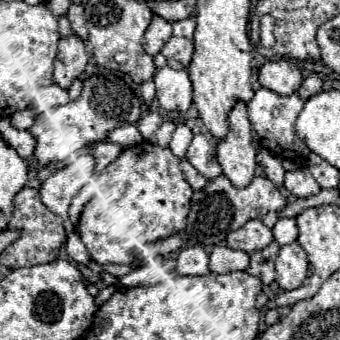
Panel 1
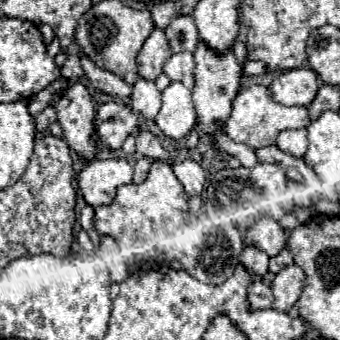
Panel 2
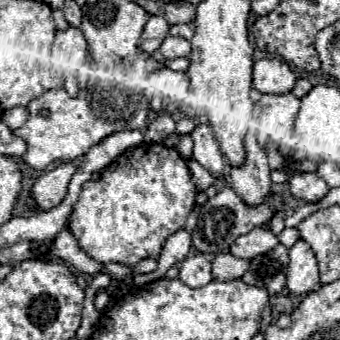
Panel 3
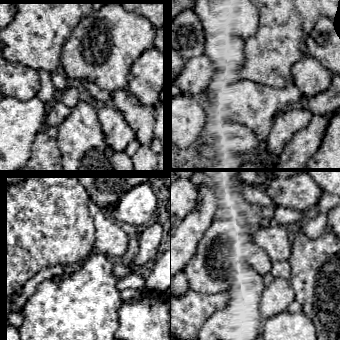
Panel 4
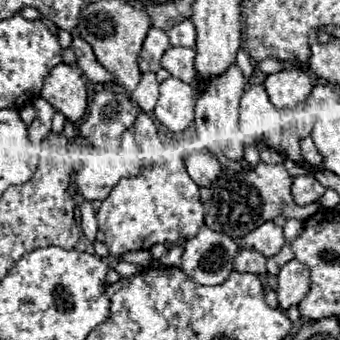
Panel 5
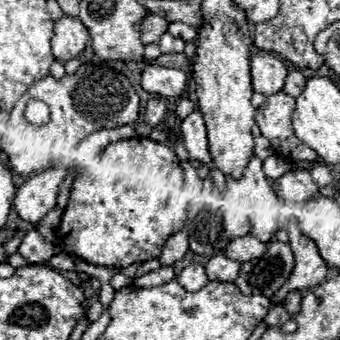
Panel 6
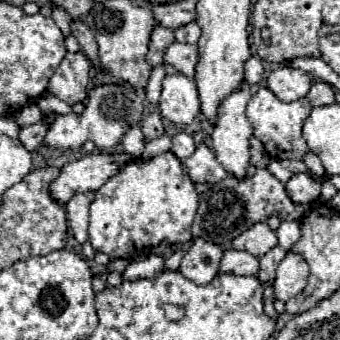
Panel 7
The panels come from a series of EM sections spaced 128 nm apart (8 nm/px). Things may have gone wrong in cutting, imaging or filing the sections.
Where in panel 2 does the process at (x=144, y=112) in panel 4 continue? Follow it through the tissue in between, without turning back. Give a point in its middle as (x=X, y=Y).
(x=104, y=81)

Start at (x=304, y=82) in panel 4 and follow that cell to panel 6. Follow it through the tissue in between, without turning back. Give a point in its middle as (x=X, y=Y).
(x=268, y=72)

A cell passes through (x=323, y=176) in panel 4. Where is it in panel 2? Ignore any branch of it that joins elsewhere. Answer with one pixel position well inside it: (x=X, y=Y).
(x=335, y=152)

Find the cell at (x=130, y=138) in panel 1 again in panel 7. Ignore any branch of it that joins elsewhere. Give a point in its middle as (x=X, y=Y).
(x=134, y=141)

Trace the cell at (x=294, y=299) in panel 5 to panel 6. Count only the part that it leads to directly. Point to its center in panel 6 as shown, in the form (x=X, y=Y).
(x=310, y=271)

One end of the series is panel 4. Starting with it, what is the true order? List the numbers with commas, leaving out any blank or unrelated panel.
4, 2, 5, 7, 1, 3, 6

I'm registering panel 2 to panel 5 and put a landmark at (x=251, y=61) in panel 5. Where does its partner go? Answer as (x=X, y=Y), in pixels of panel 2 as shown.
(x=252, y=63)

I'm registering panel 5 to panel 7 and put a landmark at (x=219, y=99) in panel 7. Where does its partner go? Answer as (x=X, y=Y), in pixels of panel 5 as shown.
(x=213, y=100)

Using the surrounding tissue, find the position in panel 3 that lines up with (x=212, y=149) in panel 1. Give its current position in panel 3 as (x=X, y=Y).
(x=219, y=154)

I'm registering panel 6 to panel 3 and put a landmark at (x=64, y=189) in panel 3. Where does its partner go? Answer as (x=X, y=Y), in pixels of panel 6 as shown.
(x=65, y=189)

